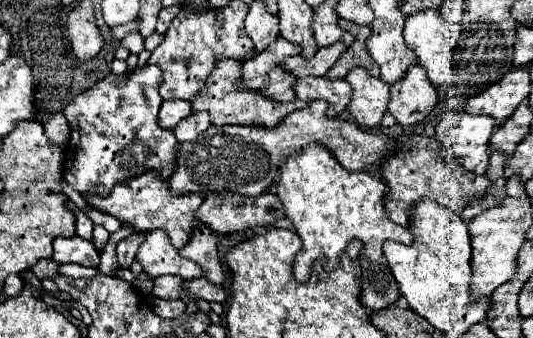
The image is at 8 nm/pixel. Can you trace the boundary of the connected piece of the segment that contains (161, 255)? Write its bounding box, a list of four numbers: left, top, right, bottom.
[136,230,204,280]

